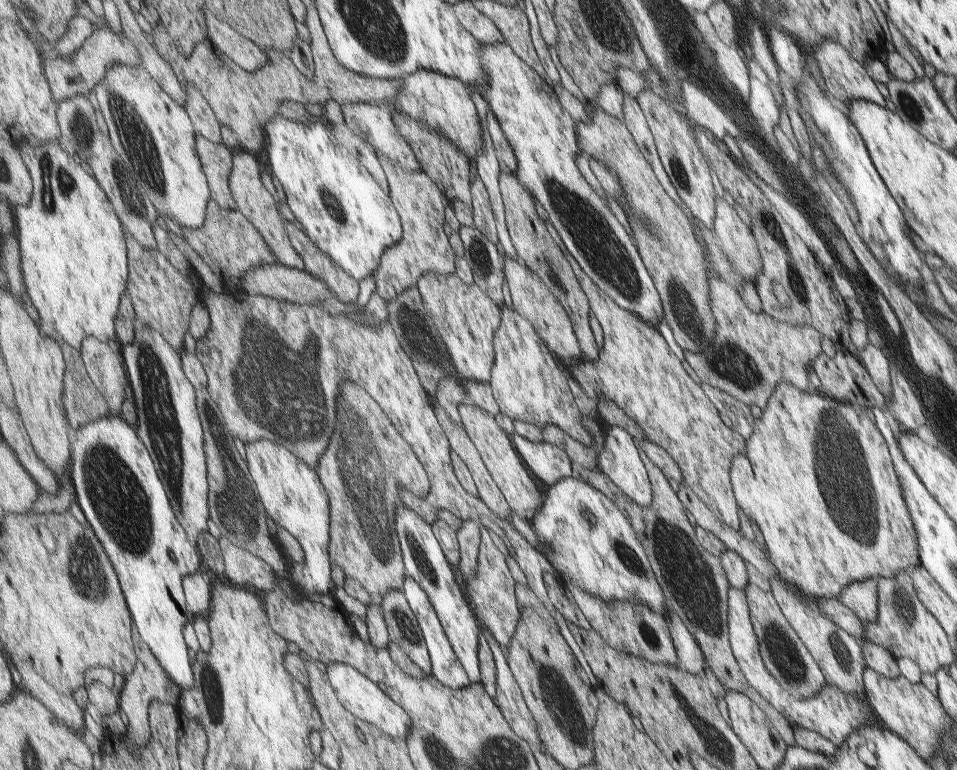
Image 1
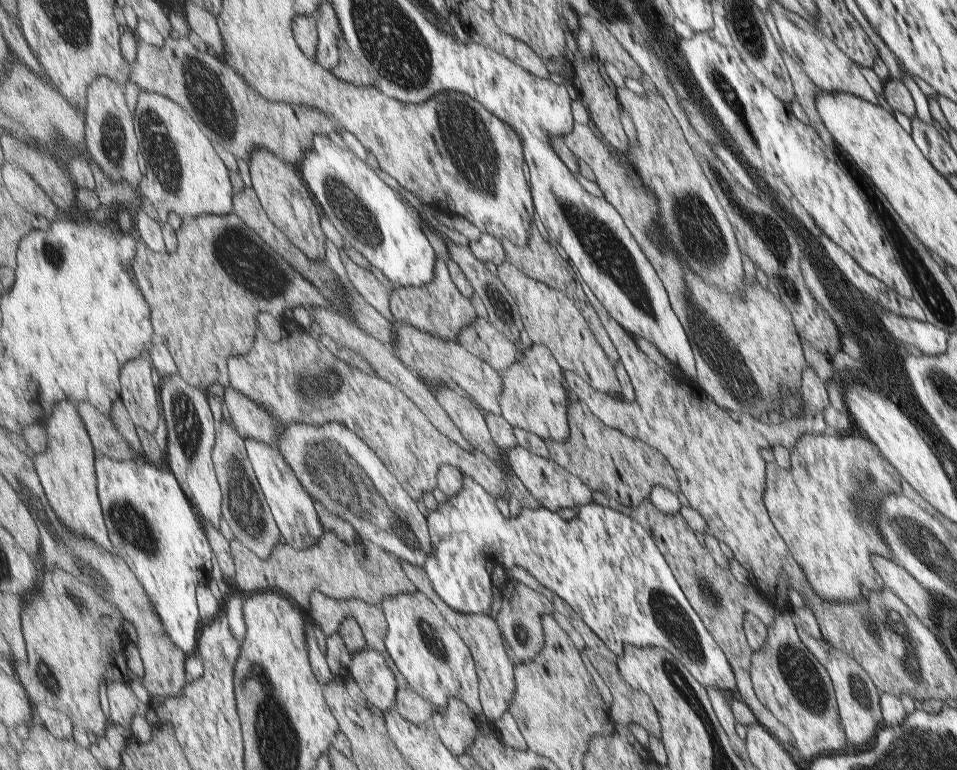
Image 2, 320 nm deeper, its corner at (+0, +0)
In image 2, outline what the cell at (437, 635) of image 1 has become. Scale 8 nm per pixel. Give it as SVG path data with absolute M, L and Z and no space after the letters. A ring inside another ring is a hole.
M463 474L463 487L454 497L446 499L445 502L437 506L434 511L429 511L427 515L428 526L430 527L430 535L432 538L432 553L425 558L425 564L423 564L423 569L428 572L430 580L435 587L435 590L441 595L445 602L451 608L456 610L464 611L480 611L481 614L491 617L492 611L494 610L494 581L499 575L499 568L501 565L505 566L507 569L511 565L521 567L526 570L531 576L533 576L541 585L550 590L551 592L559 595L565 602L568 602L573 610L584 620L584 622L593 630L593 632L599 637L599 640L607 646L607 648L613 652L616 657L621 657L625 652L624 646L631 646L637 649L645 647L653 647L666 650L671 653L683 666L684 669L695 679L703 688L705 689L715 689L716 691L723 690L736 690L736 678L734 677L734 672L727 662L725 655L721 652L719 646L713 637L707 632L707 629L703 626L701 619L695 614L695 611L691 608L688 600L685 598L683 591L679 588L675 577L669 566L665 562L663 555L659 552L657 546L651 536L641 528L637 521L632 518L628 518L625 514L621 514L610 508L603 508L597 505L594 501L579 508L580 512L577 517L563 520L559 514L546 509L545 507L539 506L536 510L521 507L517 516L515 518L527 518L527 524L525 526L519 526L515 522L515 518L511 515L509 518L505 518L497 506L497 498L494 497L490 492L485 490L484 486L481 486L479 482L472 478L471 475Z

